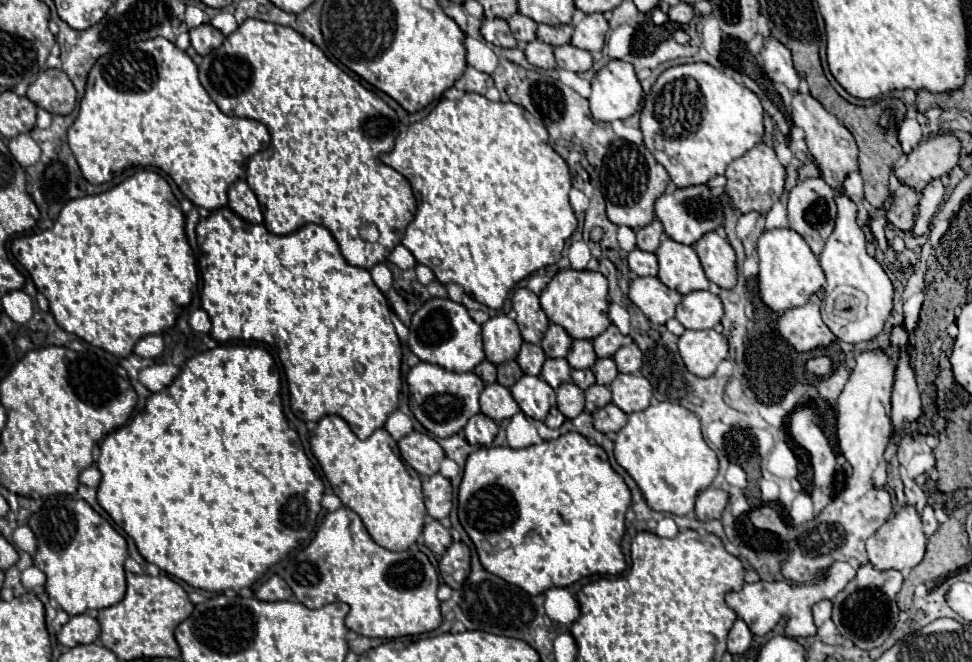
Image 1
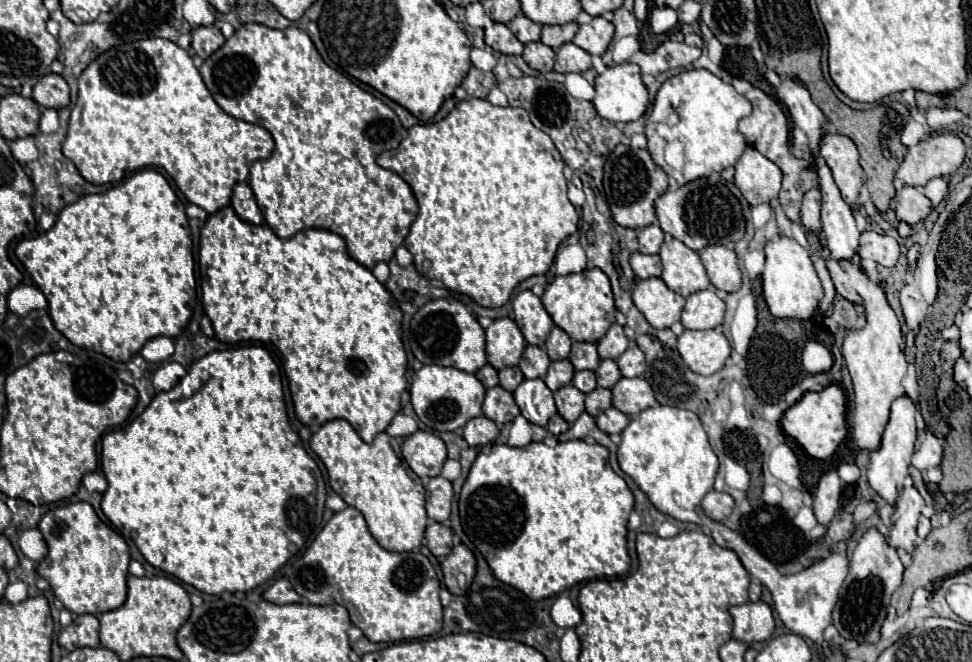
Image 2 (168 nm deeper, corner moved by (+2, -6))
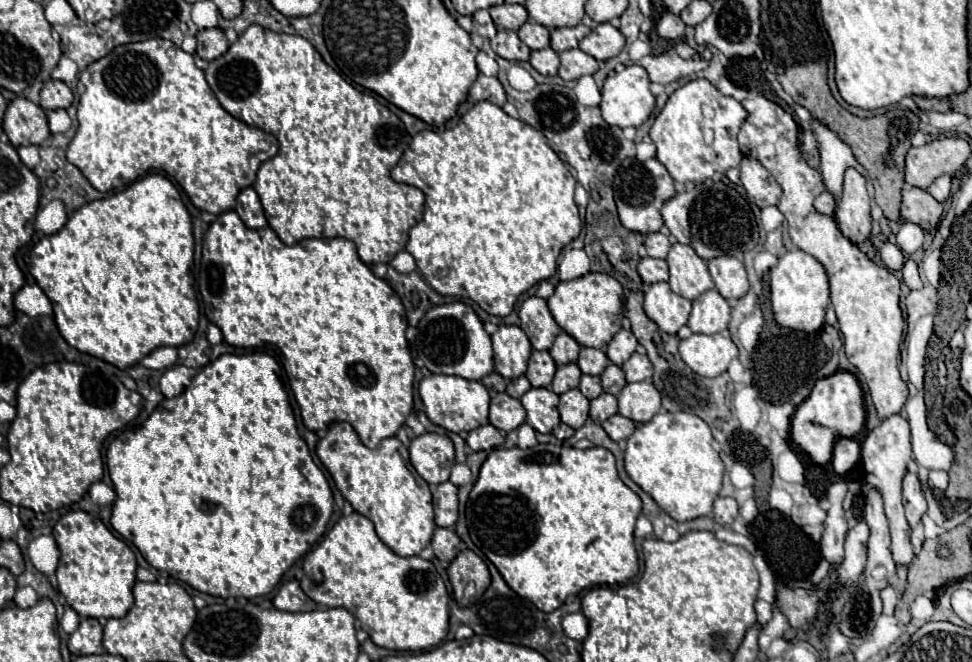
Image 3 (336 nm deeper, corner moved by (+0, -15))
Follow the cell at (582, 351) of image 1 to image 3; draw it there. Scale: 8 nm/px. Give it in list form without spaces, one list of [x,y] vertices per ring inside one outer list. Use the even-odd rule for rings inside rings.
[[[581,347],[581,355],[577,359],[577,365],[585,375],[601,375],[609,363],[611,361],[605,355],[605,351],[593,349],[593,347]]]

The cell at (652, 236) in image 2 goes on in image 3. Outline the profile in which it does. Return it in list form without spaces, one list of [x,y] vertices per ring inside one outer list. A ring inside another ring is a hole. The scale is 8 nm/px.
[[[661,231],[657,233],[649,233],[645,239],[645,247],[647,247],[647,255],[649,257],[657,257],[657,259],[665,259],[669,249],[671,249],[671,239],[667,235],[663,235]]]

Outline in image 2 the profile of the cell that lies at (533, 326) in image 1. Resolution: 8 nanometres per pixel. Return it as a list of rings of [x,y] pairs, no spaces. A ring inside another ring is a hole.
[[[525,290],[515,296],[513,312],[515,312],[515,322],[525,340],[533,346],[543,346],[547,334],[553,328],[553,320],[543,308],[541,300],[531,290]]]

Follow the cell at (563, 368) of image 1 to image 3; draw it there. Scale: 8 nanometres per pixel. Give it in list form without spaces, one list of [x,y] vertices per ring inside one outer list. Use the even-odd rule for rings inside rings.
[[[567,363],[565,367],[557,367],[551,389],[553,389],[553,393],[561,395],[569,389],[575,389],[579,385],[579,379],[581,379],[581,369],[577,367],[577,363]]]

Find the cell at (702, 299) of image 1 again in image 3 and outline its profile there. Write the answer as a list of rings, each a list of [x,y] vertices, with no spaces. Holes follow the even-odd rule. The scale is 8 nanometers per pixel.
[[[709,289],[693,299],[693,311],[689,315],[689,329],[693,333],[713,335],[723,333],[731,319],[731,307],[717,289]]]

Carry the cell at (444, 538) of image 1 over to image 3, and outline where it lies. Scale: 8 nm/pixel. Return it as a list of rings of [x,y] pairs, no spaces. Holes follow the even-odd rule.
[[[437,527],[433,533],[433,541],[431,547],[435,551],[435,557],[441,563],[449,563],[455,559],[455,555],[461,551],[461,539],[457,537],[457,533],[453,529],[445,529],[445,527]]]

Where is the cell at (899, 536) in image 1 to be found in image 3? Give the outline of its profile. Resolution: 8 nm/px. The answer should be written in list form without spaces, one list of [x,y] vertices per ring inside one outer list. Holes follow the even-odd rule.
[[[907,471],[905,479],[903,479],[903,507],[905,507],[905,515],[907,515],[907,521],[911,527],[915,527],[921,521],[923,513],[927,511],[921,483],[913,471]]]

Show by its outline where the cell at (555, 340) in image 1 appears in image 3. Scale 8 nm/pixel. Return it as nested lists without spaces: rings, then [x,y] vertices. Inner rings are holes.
[[[561,331],[549,353],[553,355],[555,363],[561,367],[561,365],[567,365],[567,363],[575,363],[577,357],[579,357],[579,349],[581,349],[581,345],[569,333]]]

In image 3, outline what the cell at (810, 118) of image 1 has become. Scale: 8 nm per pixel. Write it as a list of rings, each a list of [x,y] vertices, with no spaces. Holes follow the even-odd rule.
[[[857,169],[845,171],[843,195],[837,203],[835,219],[841,233],[853,245],[861,245],[871,237],[871,207],[865,185],[865,177]]]

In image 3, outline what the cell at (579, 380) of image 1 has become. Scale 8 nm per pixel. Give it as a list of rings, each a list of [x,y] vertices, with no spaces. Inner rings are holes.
[[[583,375],[581,377],[581,383],[579,383],[579,391],[587,397],[587,399],[595,399],[603,393],[603,387],[601,387],[601,379],[599,377],[593,377],[593,375]]]

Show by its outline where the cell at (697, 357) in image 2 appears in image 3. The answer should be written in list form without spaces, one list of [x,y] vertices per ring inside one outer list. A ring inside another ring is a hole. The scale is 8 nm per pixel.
[[[721,333],[697,335],[683,339],[679,345],[681,359],[701,377],[717,377],[727,371],[729,363],[737,357],[737,345],[731,337]]]

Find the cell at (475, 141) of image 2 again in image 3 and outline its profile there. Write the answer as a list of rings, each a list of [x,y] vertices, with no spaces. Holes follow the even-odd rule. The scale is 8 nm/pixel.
[[[479,101],[473,105],[473,109],[469,109],[461,121],[457,123],[457,127],[453,127],[451,131],[445,133],[435,133],[435,131],[421,131],[413,137],[409,149],[403,153],[403,157],[399,159],[399,163],[391,169],[391,177],[399,183],[407,183],[413,185],[417,189],[421,189],[425,193],[425,211],[423,211],[423,219],[409,231],[409,243],[407,243],[407,251],[415,257],[417,267],[421,271],[421,275],[425,277],[425,281],[441,295],[451,295],[451,297],[463,297],[463,299],[471,299],[475,301],[483,311],[497,315],[497,317],[505,317],[513,311],[515,301],[519,299],[519,295],[523,295],[527,289],[531,289],[535,283],[545,281],[549,277],[555,275],[557,271],[557,259],[561,249],[579,237],[581,233],[581,219],[579,219],[579,209],[575,203],[575,177],[571,175],[571,171],[563,165],[563,161],[559,159],[559,155],[549,147],[545,135],[541,135],[541,131],[537,131],[535,127],[527,125],[521,119],[513,119],[509,117],[501,107],[489,103],[489,101]]]

